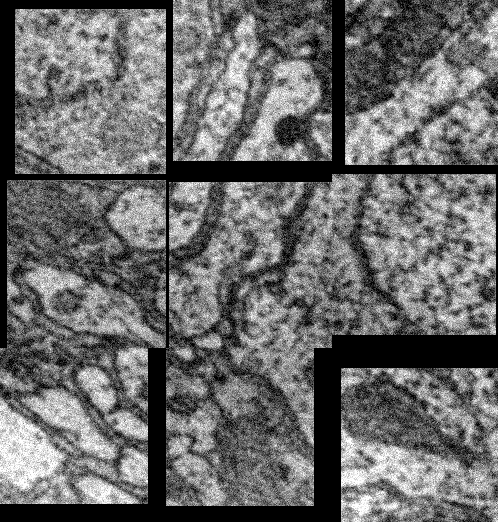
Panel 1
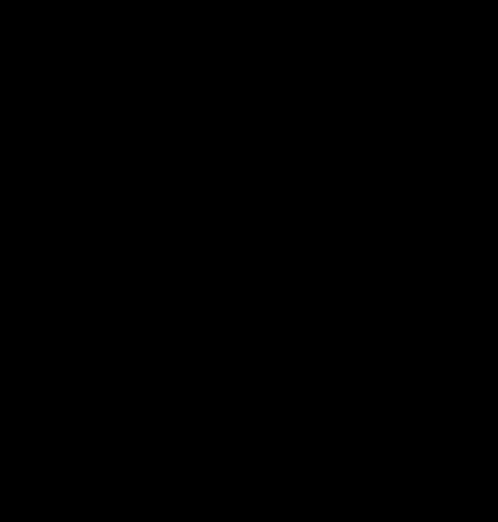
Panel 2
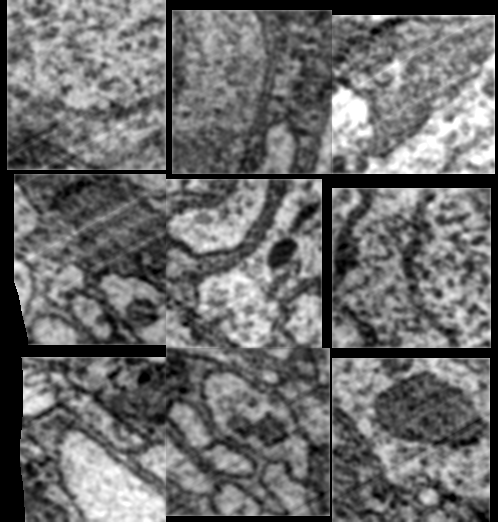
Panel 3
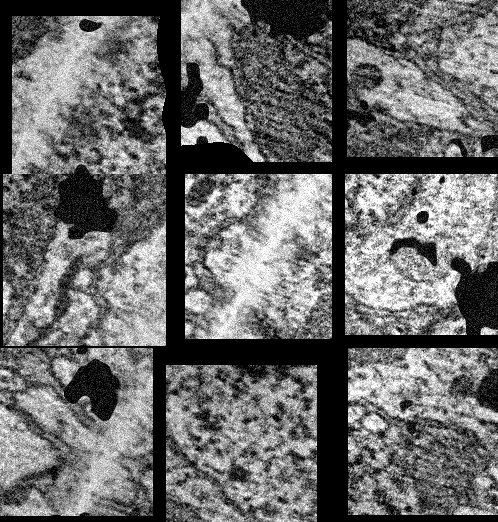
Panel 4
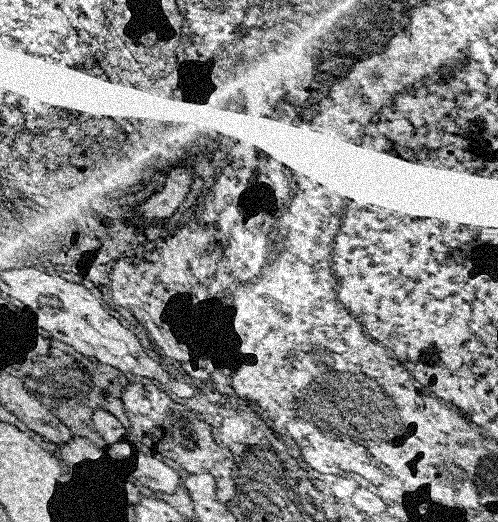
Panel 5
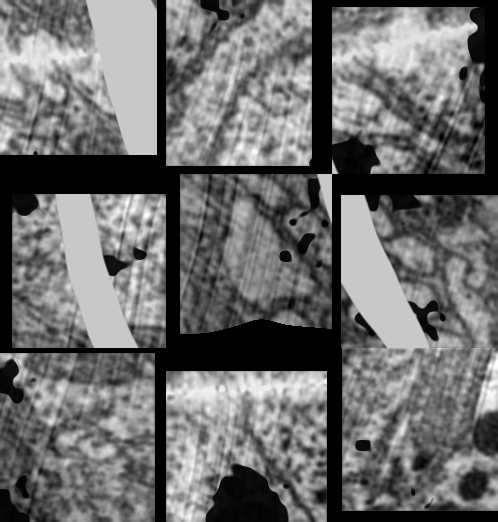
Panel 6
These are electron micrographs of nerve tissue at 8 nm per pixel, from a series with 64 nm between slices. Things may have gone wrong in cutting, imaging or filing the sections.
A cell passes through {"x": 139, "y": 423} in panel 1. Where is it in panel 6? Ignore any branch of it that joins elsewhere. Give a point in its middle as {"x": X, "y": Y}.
{"x": 416, "y": 257}

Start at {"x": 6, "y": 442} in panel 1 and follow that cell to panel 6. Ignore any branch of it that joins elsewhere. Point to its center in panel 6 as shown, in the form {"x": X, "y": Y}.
{"x": 262, "y": 267}

